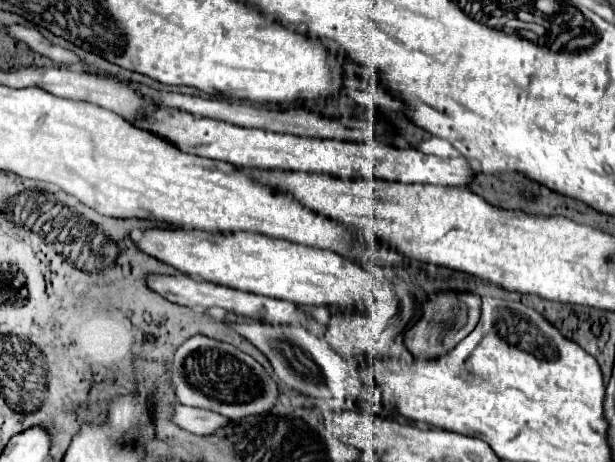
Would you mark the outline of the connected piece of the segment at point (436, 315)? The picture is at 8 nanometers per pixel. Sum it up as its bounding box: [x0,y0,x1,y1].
[404,290,480,358]

